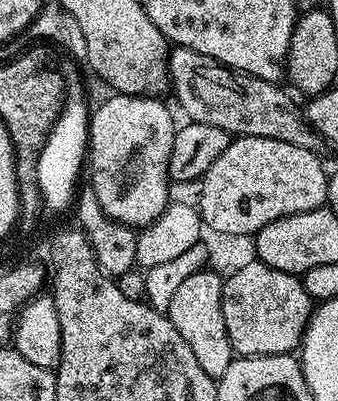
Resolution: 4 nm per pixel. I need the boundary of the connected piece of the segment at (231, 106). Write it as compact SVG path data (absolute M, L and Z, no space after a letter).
M177 46L168 53L168 82L171 94L176 94L177 105L193 123L214 125L229 137L270 137L274 141L298 145L298 149L321 150L320 134L309 125L301 108L299 111L292 104L291 97L280 88L279 82L271 83L253 75L243 75L241 71L223 67L194 49Z

